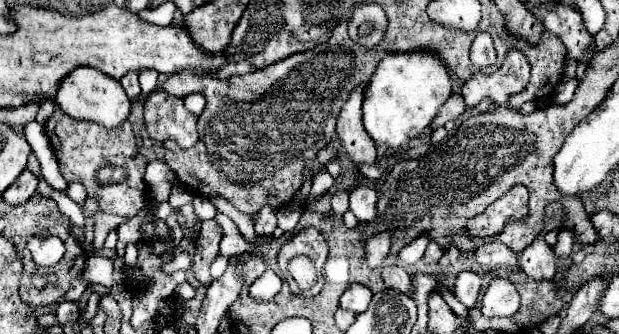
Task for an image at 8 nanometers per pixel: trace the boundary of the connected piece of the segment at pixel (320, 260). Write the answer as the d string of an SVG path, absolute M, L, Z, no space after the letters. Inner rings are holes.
M315 227L303 229L299 231L293 239L289 239L279 255L277 255L278 266L282 276L289 281L289 287L295 295L301 297L314 297L319 294L325 284L323 269L328 258L328 244L323 237L323 233L319 233ZM297 255L307 255L313 263L315 263L315 271L317 271L317 283L309 289L299 289L297 283L293 281L293 277L289 275L289 261Z

